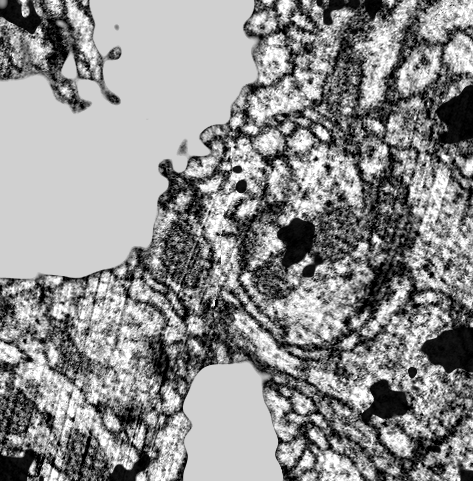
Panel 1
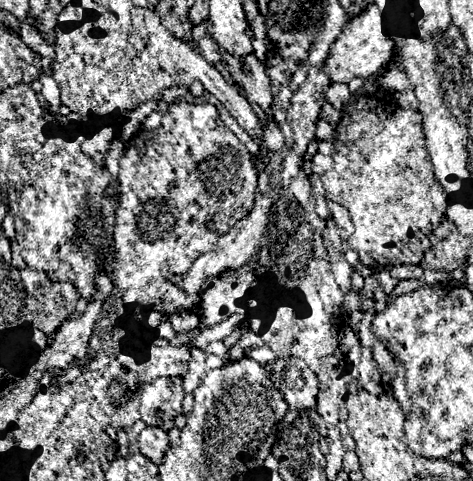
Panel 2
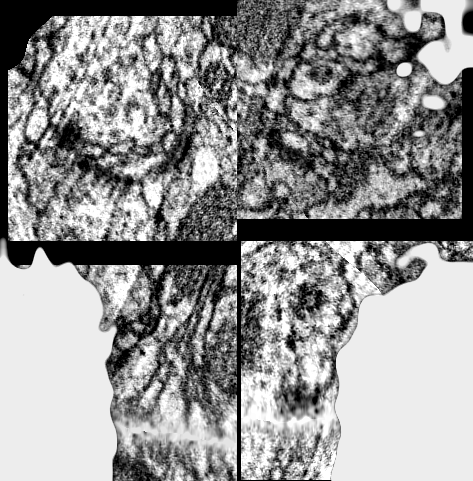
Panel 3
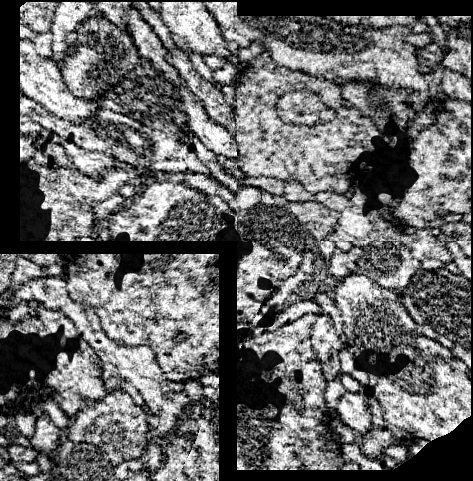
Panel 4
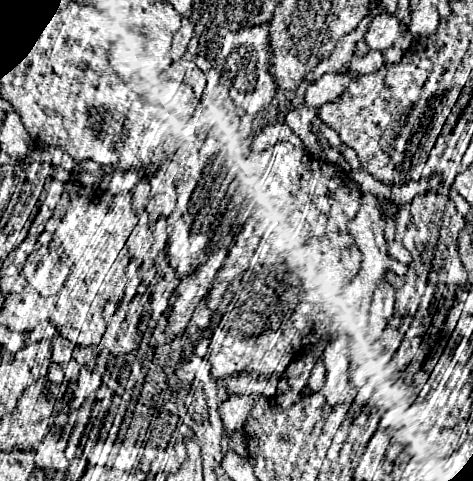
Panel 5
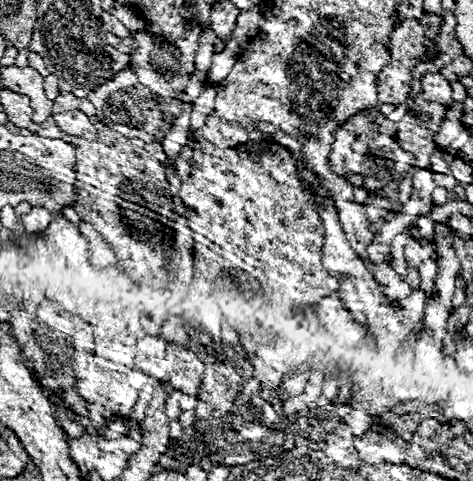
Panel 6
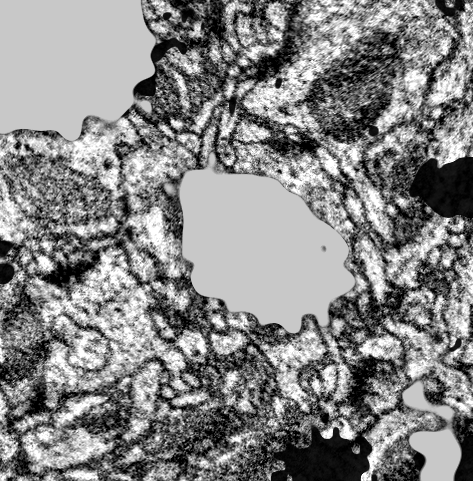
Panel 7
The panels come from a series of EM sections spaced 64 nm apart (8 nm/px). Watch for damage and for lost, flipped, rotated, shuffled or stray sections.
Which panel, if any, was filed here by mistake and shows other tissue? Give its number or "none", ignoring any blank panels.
none

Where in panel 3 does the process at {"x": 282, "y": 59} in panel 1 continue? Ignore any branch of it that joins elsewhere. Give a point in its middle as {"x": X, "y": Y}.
{"x": 313, "y": 80}

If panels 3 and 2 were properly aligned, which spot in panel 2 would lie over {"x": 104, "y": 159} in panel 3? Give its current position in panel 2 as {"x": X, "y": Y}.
{"x": 401, "y": 277}

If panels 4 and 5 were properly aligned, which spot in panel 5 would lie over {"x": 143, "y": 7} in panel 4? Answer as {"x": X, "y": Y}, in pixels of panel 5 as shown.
{"x": 65, "y": 421}

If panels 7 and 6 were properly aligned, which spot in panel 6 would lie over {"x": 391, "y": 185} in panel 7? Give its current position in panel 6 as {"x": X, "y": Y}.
{"x": 362, "y": 173}

